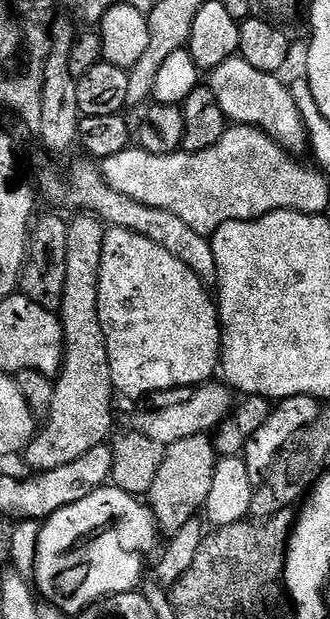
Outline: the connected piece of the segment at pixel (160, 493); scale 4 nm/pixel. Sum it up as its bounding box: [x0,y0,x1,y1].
[148,434,219,536]

